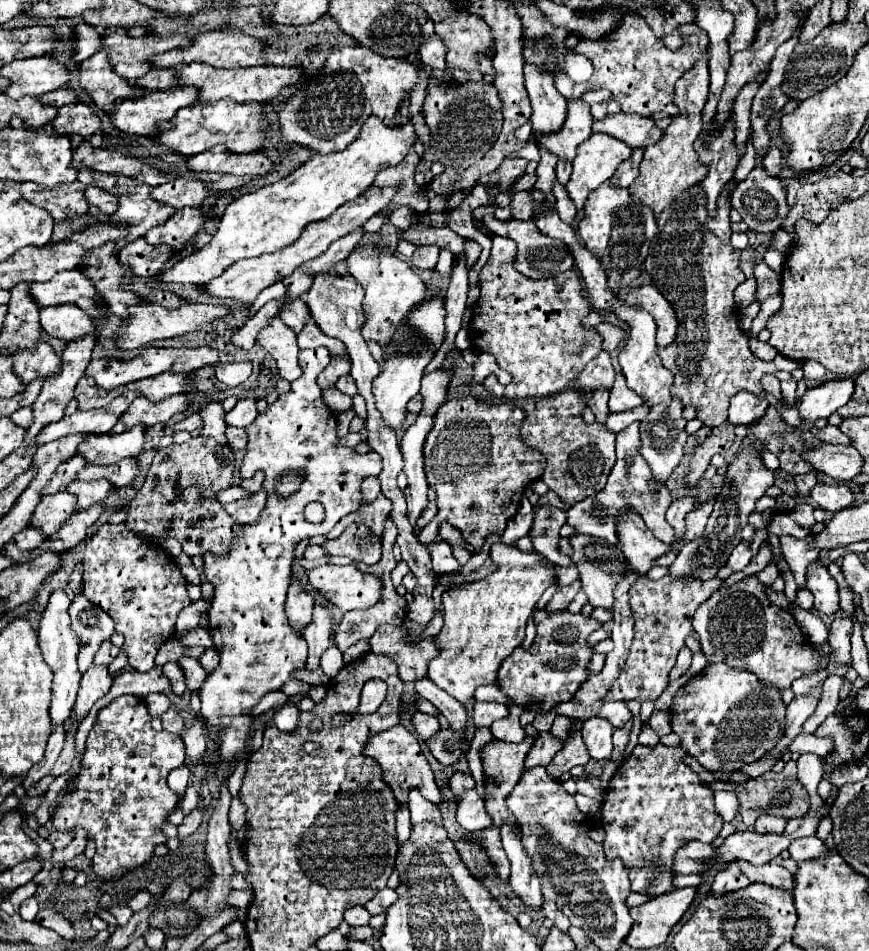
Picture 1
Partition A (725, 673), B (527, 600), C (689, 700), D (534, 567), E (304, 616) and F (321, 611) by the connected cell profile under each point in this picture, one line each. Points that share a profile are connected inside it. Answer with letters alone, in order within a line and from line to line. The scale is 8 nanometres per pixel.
A C
B D
E
F

